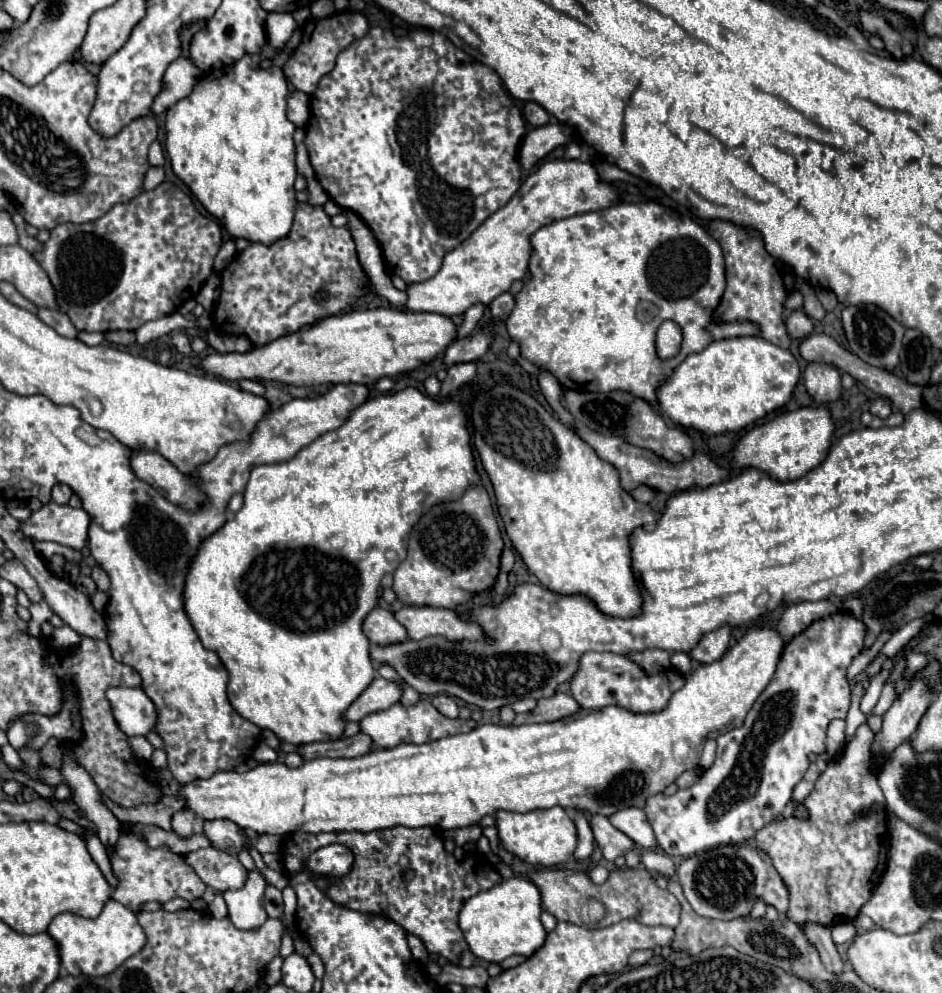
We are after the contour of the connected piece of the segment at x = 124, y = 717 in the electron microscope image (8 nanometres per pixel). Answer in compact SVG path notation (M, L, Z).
M109 686L105 698L109 700L113 718L123 734L145 736L153 730L153 702L145 698L141 688Z

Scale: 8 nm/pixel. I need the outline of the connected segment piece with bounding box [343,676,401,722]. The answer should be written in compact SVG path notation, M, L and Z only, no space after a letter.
M375 678L367 690L343 712L345 722L359 722L365 718L365 714L377 712L377 710L387 710L389 706L397 704L401 698L401 684L389 682L385 678Z

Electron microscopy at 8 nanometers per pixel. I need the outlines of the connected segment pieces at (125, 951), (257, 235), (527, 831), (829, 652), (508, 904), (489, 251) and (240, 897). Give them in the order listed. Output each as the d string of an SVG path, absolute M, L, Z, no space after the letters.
M109 898L103 912L95 918L81 918L77 914L59 914L47 928L47 934L57 942L61 966L73 974L89 974L89 976L105 976L113 972L121 962L137 954L141 946L145 946L145 932L137 922L137 916L125 908L121 902Z
M245 54L223 70L203 76L193 92L167 110L165 148L175 176L179 176L197 196L203 208L221 220L231 238L245 238L265 246L285 238L293 226L295 198L295 124L287 120L287 80L279 66L259 68L261 56Z
M553 806L553 808L545 808L545 810L531 810L525 814L497 810L495 820L497 820L499 840L501 840L503 848L533 866L547 868L547 866L563 864L577 846L575 822L567 814L567 810L561 806Z
M847 612L831 614L815 620L805 632L795 636L783 650L777 672L769 686L751 706L741 728L733 728L717 738L717 758L691 788L683 788L673 796L655 794L645 800L645 814L655 832L657 846L669 856L693 856L713 846L741 844L753 840L757 830L771 824L791 800L793 788L809 768L809 754L825 752L825 732L831 718L845 718L849 710L851 686L847 668L863 650L865 624Z
M507 878L497 886L475 894L465 902L459 914L459 926L463 930L469 950L487 962L501 962L513 954L531 956L545 942L545 928L539 920L541 916L541 894L525 878Z
M551 160L531 172L519 192L493 216L487 218L467 240L449 250L437 276L407 284L405 308L411 312L437 312L443 316L459 316L471 304L491 304L499 294L507 292L515 280L527 272L531 244L529 238L543 224L575 214L601 210L617 202L617 190L601 182L589 162L579 160Z
M249 870L243 888L223 892L223 898L229 908L229 918L237 928L255 930L267 920L267 912L263 908L263 894L265 894L265 878L257 870Z

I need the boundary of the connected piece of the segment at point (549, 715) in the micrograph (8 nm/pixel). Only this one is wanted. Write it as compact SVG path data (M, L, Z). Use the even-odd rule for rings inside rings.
M557 692L553 698L541 698L531 714L517 714L509 726L521 726L529 722L555 722L571 714L577 714L579 710L581 706L575 702L573 696Z

